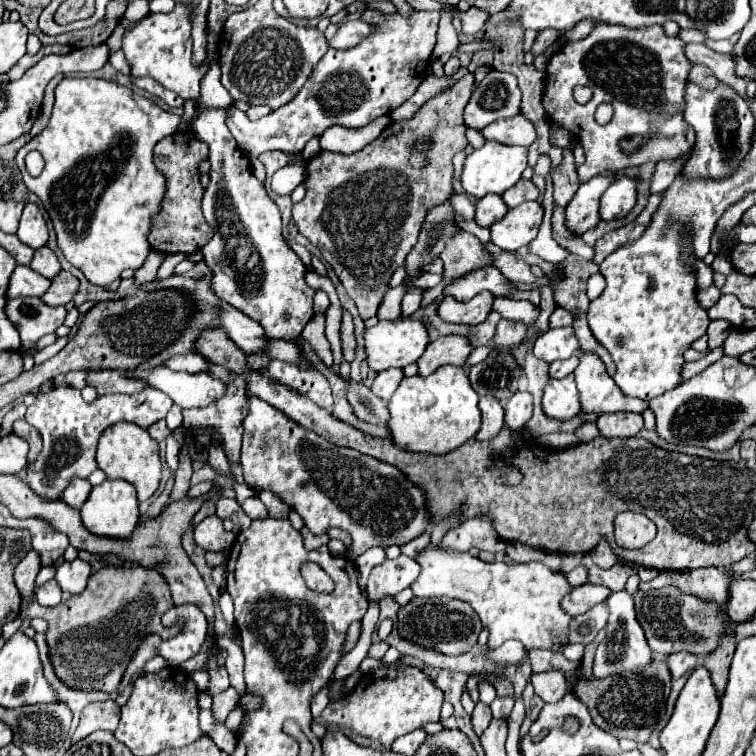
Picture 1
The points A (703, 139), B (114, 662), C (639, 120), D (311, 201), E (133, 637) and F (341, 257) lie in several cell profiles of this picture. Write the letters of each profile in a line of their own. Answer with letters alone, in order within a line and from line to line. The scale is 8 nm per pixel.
A
B E
C
D F

